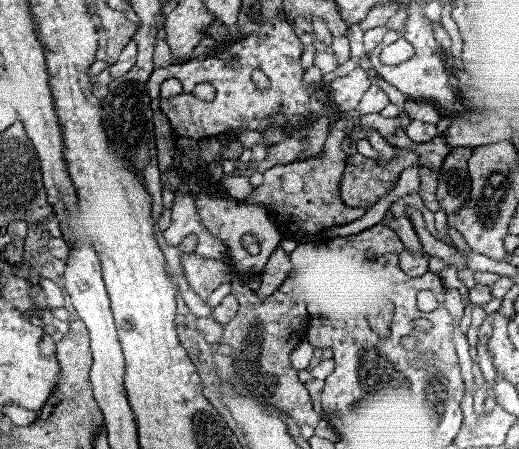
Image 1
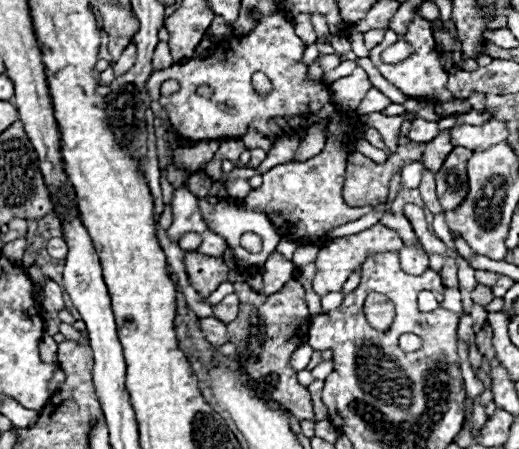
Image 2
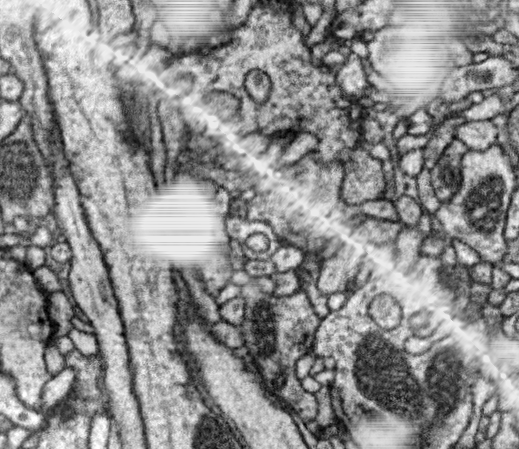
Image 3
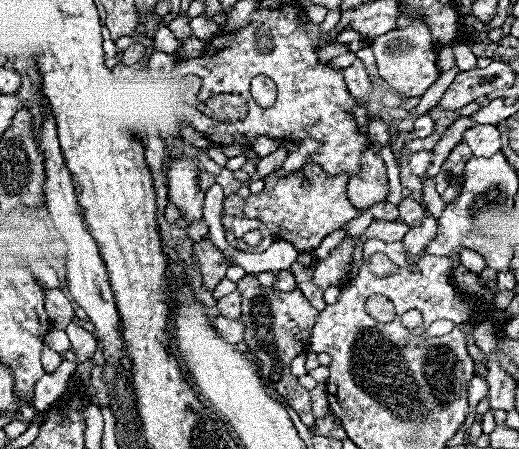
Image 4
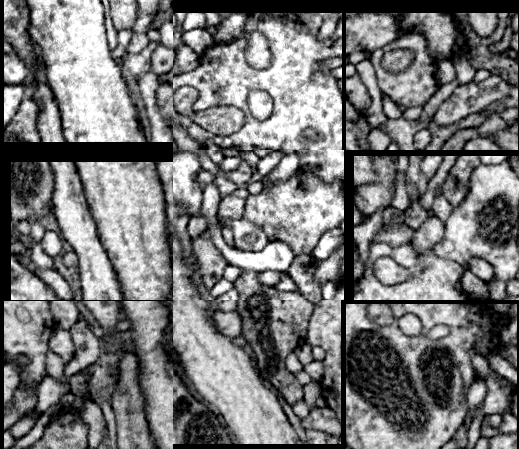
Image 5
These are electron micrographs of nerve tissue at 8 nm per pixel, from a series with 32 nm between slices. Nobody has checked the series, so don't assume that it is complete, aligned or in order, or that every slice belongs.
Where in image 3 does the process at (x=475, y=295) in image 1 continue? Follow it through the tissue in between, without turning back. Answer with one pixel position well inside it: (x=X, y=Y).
(x=480, y=292)

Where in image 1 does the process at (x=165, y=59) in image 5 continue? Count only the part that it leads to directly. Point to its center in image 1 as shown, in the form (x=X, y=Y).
(x=162, y=56)

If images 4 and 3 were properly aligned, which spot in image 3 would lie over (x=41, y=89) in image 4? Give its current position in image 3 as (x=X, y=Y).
(x=46, y=93)

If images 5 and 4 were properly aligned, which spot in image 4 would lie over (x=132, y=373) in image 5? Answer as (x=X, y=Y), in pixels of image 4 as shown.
(x=129, y=371)

